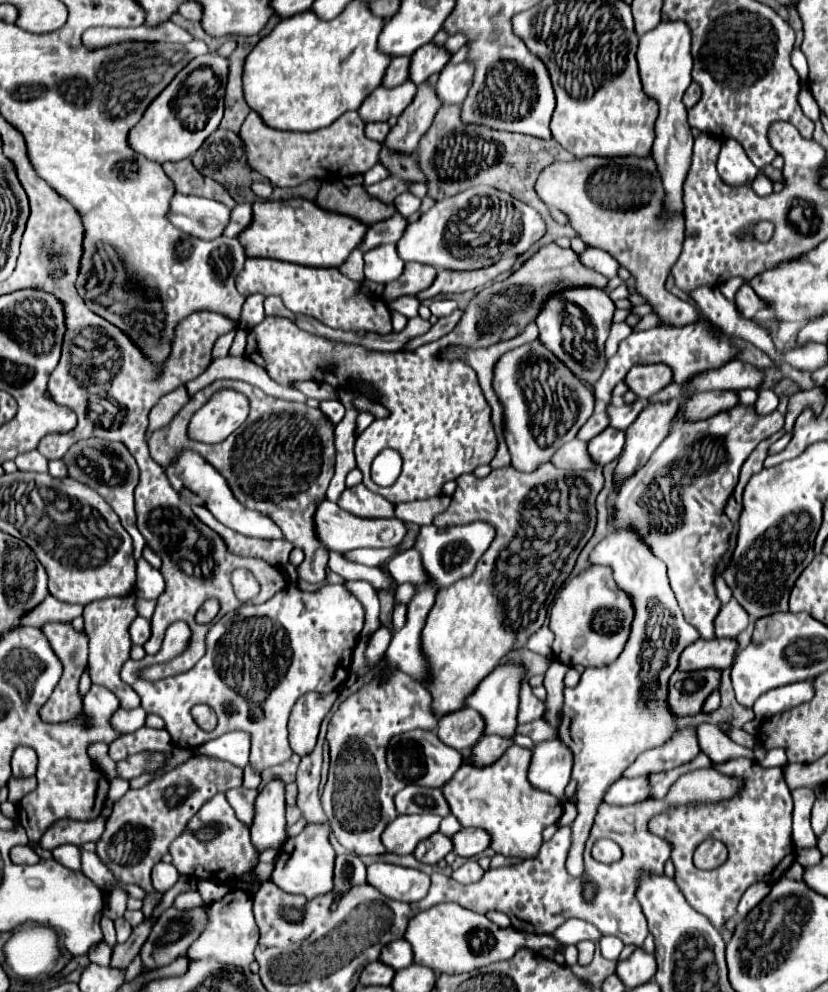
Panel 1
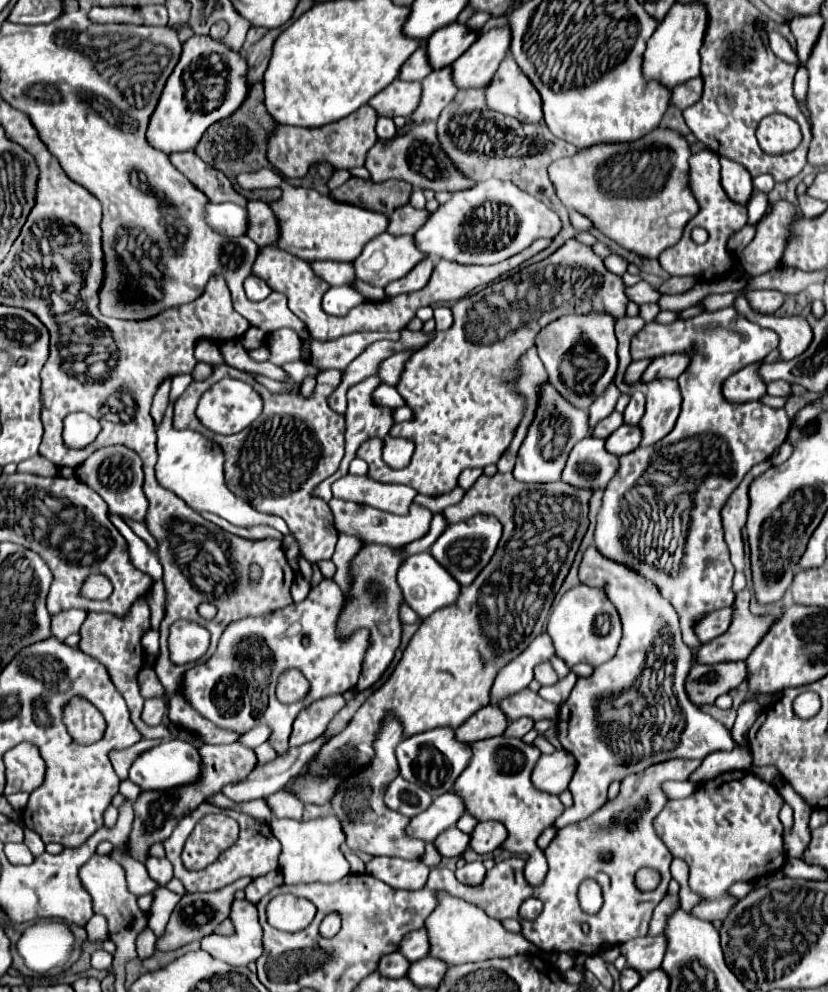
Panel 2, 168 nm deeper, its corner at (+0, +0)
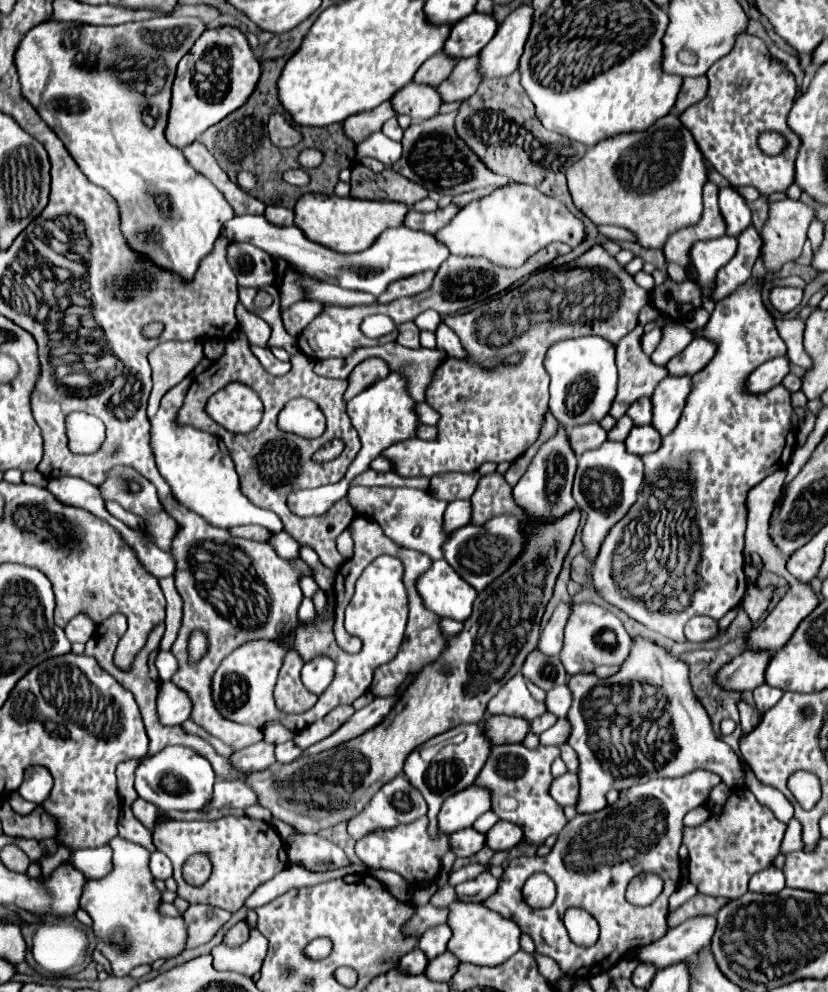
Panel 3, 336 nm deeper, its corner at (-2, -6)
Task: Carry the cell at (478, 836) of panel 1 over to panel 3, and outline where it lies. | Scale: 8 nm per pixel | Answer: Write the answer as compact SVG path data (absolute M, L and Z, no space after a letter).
M497 822L487 832L487 846L493 850L511 850L523 840L523 828L513 822Z

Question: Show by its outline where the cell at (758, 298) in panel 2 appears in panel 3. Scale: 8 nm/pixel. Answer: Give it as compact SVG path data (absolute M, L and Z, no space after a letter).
M779 286L779 288L773 288L773 290L771 290L769 300L771 300L771 304L773 304L779 312L787 314L787 312L791 312L793 308L797 308L797 306L801 304L801 300L803 300L803 290L801 290L801 288Z

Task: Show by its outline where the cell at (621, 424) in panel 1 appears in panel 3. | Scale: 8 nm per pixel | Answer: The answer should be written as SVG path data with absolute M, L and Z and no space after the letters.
M639 398L635 404L631 404L627 414L633 418L635 426L645 426L645 424L651 424L651 420L653 420L651 410L653 410L651 398Z

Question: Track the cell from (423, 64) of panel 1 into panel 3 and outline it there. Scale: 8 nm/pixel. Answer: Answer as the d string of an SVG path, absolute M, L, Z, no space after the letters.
M471 12L471 16L465 16L463 20L453 24L443 52L451 54L453 58L477 56L489 44L495 32L497 20L493 14Z

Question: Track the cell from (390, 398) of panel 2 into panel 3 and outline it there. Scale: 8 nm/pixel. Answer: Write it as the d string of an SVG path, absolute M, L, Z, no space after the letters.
M419 402L419 406L417 406L417 412L421 414L419 418L423 420L423 424L429 424L429 426L437 426L437 422L439 422L439 412L437 410L433 410L427 402Z

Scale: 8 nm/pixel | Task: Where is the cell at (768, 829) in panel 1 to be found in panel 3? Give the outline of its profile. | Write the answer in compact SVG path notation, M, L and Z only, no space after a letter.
M735 788L725 804L721 816L711 816L697 828L685 828L683 844L689 850L689 880L701 894L739 898L747 892L749 878L769 868L781 850L785 824L773 812L759 804L749 788Z

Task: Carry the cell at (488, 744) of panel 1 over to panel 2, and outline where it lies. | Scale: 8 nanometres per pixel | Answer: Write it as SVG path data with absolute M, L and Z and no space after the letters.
M519 718L515 722L509 722L507 730L503 732L503 736L509 736L509 738L523 738L531 728L533 728L533 720L531 718Z

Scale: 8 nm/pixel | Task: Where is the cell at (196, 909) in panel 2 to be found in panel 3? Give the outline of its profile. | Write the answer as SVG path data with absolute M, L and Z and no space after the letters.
M193 904L187 908L183 918L189 932L187 948L197 948L201 944L207 944L217 934L217 930L231 918L231 912L215 906Z

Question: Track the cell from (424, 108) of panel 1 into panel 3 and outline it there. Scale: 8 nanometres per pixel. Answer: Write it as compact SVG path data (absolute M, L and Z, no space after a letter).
M471 56L471 58L459 60L453 74L437 88L439 88L445 102L467 100L469 96L475 94L481 80L483 80L483 76L479 72L479 56Z

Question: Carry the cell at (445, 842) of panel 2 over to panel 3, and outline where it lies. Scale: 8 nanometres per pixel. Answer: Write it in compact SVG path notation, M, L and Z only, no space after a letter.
M465 828L465 830L453 832L449 836L449 844L451 844L451 850L459 858L473 856L473 854L477 854L485 846L485 834L477 832L475 828Z

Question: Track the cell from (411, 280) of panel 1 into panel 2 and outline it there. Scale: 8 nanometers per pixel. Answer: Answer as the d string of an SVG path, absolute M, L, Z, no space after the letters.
M423 258L405 278L399 278L397 282L391 282L389 286L385 286L385 294L387 296L397 296L397 294L403 294L403 292L421 290L429 282L431 272L433 272L431 258Z

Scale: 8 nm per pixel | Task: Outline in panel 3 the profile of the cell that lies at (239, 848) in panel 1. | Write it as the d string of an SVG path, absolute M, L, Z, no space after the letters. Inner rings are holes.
M223 816L217 820L199 822L175 822L165 820L155 824L153 844L159 852L167 854L173 862L173 878L177 882L177 894L191 904L211 904L229 912L243 908L245 900L257 886L271 880L287 866L287 854L283 840L267 822L253 820L249 816ZM193 854L207 854L213 866L211 876L201 886L191 886L181 876L183 862Z

